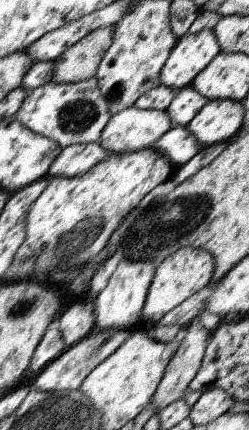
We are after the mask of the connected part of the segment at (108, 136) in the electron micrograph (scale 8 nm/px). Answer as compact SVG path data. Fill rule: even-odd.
M128 107L109 118L101 132L99 143L111 153L131 153L140 149L152 148L155 142L174 127L166 111Z

